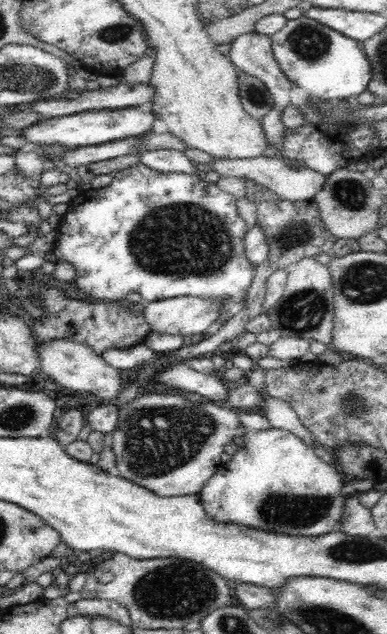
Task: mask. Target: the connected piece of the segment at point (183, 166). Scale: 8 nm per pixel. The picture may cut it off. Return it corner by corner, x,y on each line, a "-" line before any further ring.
163,149
144,152
139,155
138,161
157,172
199,175
199,170
194,167
195,162
179,150

